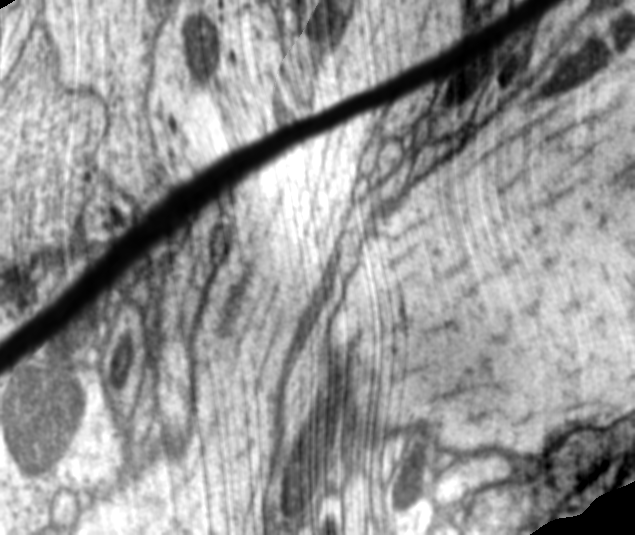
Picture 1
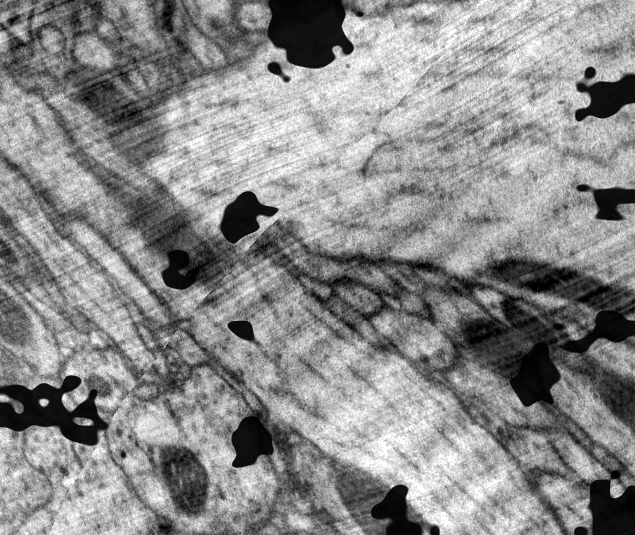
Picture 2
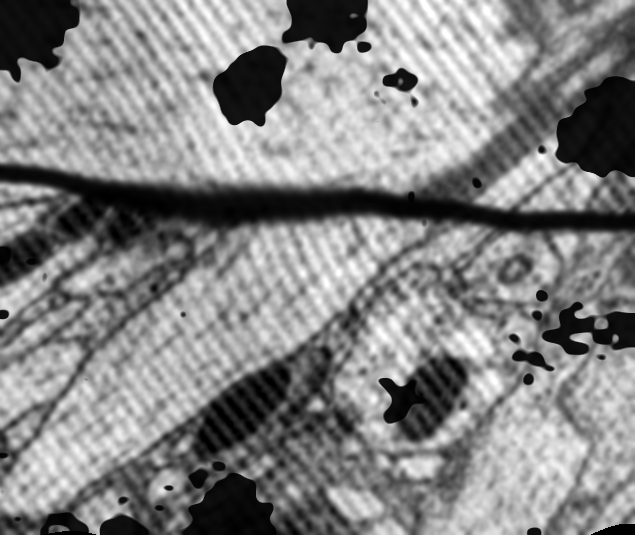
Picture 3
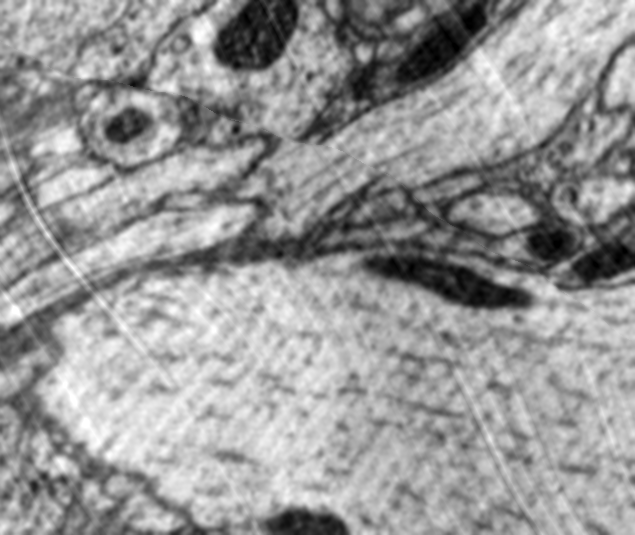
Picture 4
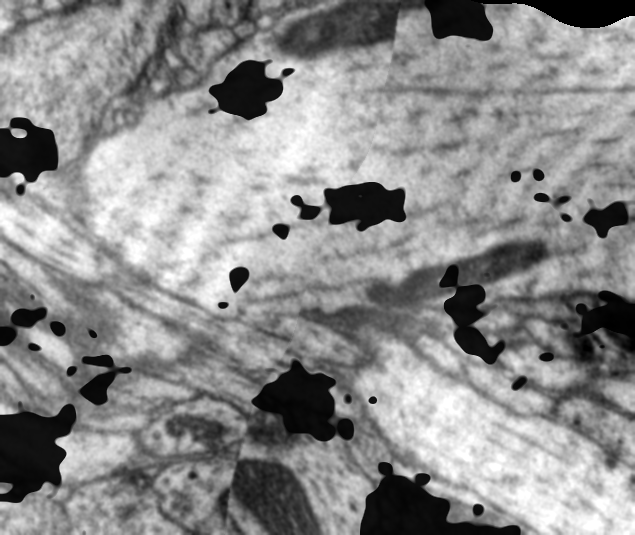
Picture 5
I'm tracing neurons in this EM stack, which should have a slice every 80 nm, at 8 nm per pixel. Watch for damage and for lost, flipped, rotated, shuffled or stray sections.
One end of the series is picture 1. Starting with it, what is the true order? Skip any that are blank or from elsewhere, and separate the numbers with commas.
1, 2, 3, 4, 5

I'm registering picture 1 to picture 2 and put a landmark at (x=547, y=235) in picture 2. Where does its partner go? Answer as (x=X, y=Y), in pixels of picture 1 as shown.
(x=576, y=115)

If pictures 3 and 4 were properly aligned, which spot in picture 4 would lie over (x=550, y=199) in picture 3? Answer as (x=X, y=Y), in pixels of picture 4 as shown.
(x=56, y=242)

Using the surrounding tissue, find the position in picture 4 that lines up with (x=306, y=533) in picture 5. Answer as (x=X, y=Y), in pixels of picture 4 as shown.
(x=284, y=11)

